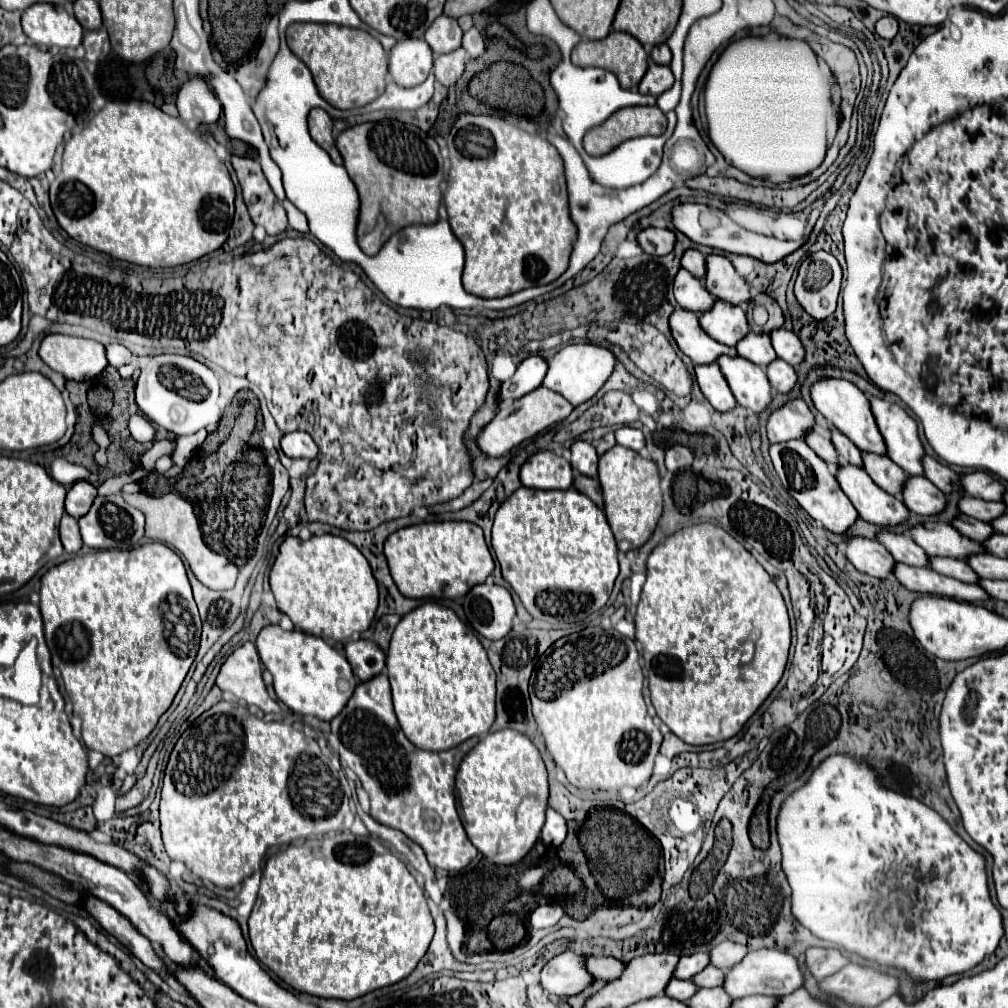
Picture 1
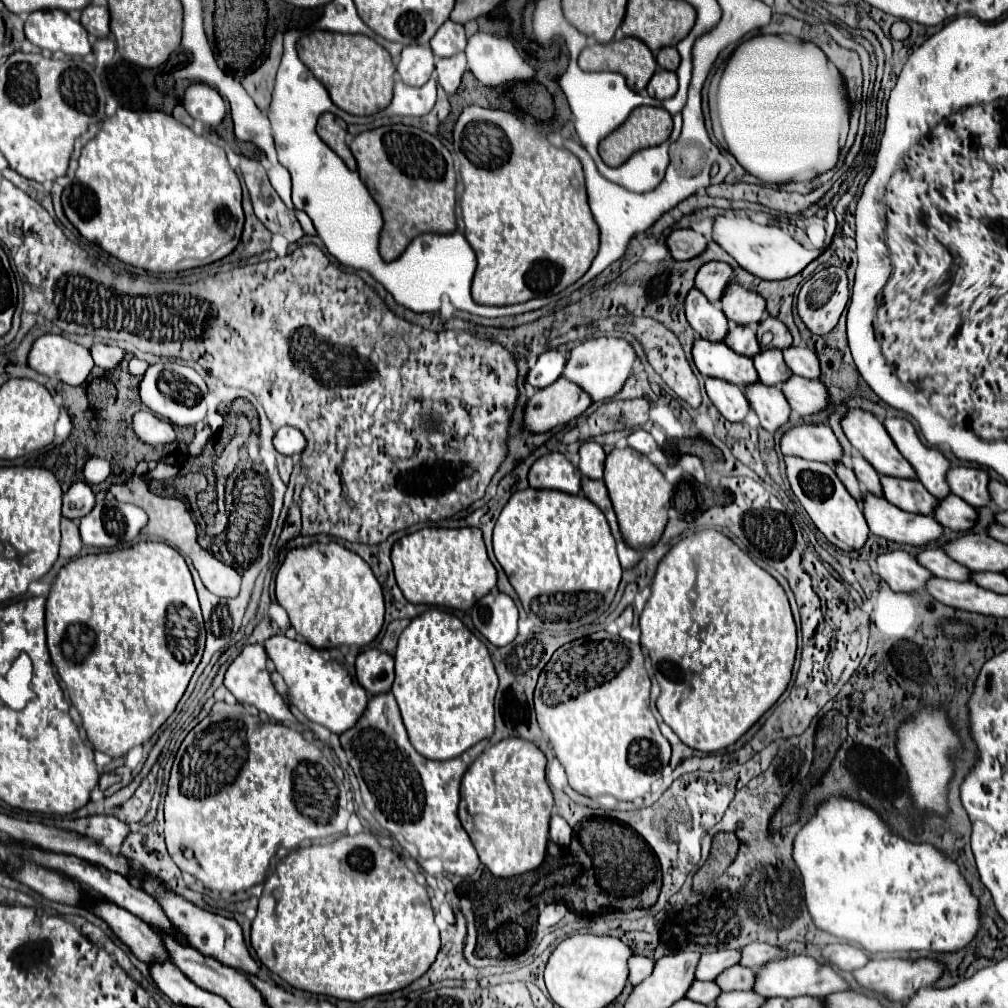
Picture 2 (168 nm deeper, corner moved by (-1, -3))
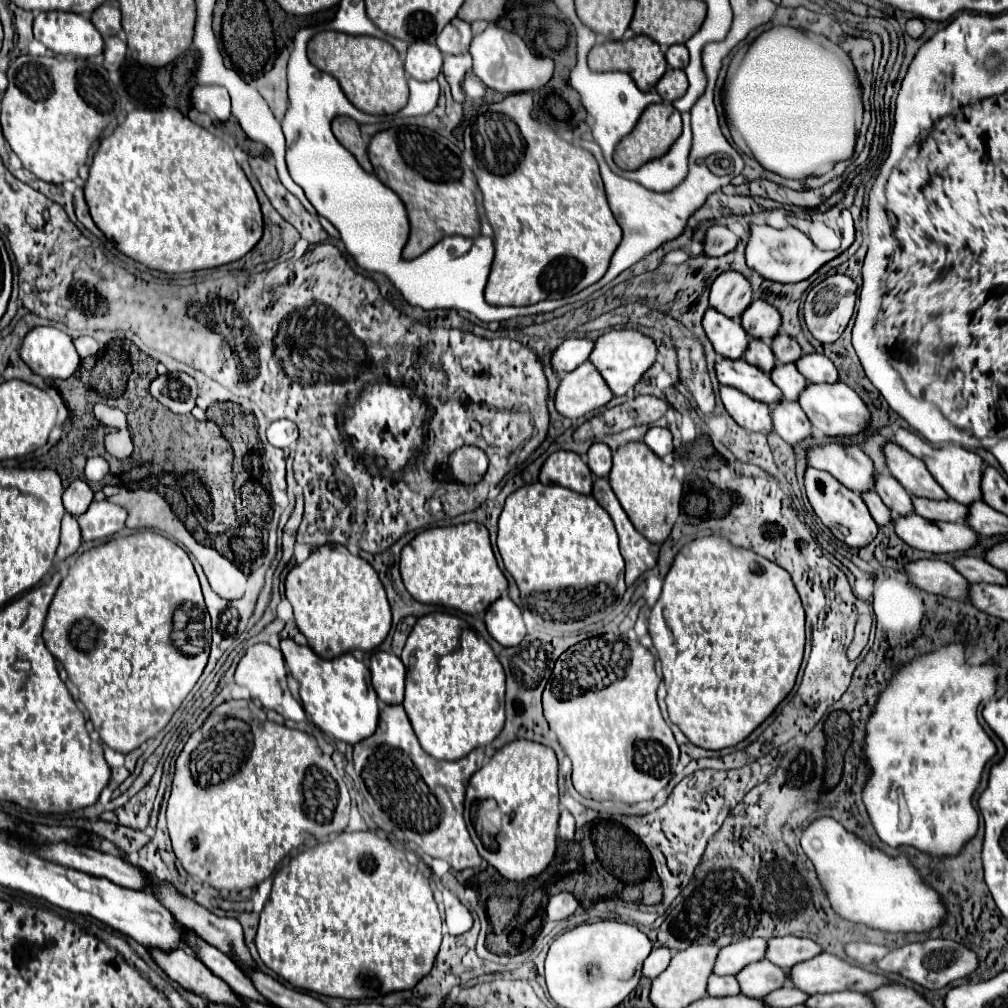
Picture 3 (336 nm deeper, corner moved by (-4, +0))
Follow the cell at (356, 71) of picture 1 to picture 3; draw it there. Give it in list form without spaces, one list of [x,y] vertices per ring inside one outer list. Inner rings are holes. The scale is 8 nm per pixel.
[[[322,31],[316,33],[308,43],[308,59],[320,71],[326,71],[334,79],[338,79],[348,101],[364,113],[396,113],[408,101],[404,63],[400,61],[398,51],[382,39],[366,35],[346,35],[338,31]]]

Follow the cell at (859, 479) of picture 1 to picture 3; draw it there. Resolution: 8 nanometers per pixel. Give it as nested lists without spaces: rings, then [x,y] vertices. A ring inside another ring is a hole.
[[[916,513],[894,517],[892,527],[904,543],[928,553],[956,553],[976,543],[976,533],[966,523],[934,523]]]

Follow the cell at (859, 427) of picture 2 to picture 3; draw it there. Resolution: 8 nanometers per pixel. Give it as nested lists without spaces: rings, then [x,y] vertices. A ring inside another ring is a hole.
[[[888,441],[882,451],[886,457],[888,471],[908,493],[928,499],[948,499],[944,489],[932,479],[930,471],[920,459],[900,449],[900,445],[896,445],[894,441]]]

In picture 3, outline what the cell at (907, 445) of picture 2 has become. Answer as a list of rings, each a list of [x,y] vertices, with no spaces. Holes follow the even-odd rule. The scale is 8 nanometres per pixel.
[[[900,427],[896,431],[896,443],[906,449],[910,455],[922,459],[930,471],[930,475],[936,479],[936,483],[940,487],[946,489],[948,497],[962,503],[962,505],[970,505],[972,501],[976,499],[982,499],[980,497],[980,477],[982,477],[982,467],[984,467],[984,461],[974,453],[974,451],[968,451],[964,447],[958,447],[958,445],[944,445],[944,447],[932,447],[932,445],[926,445],[926,441],[922,441],[916,433],[912,433],[910,429],[904,429]]]

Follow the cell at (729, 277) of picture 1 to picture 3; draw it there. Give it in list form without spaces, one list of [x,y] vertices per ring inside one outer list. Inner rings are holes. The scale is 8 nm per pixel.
[[[754,299],[740,315],[744,331],[754,339],[772,339],[780,327],[780,313],[764,299]]]

